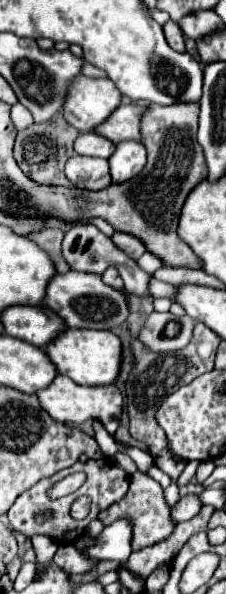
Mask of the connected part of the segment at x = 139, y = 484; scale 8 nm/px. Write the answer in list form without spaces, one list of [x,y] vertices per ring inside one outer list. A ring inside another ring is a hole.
[[[141,471],[131,475],[131,485],[129,485],[127,495],[121,501],[107,507],[107,511],[99,513],[99,519],[103,521],[103,525],[109,525],[111,521],[123,519],[123,517],[129,517],[133,521],[133,541],[131,541],[133,551],[139,551],[147,545],[155,545],[155,543],[167,539],[171,535],[171,531],[175,529],[175,523],[171,521],[171,515],[169,515],[169,505],[163,495],[163,487]]]

